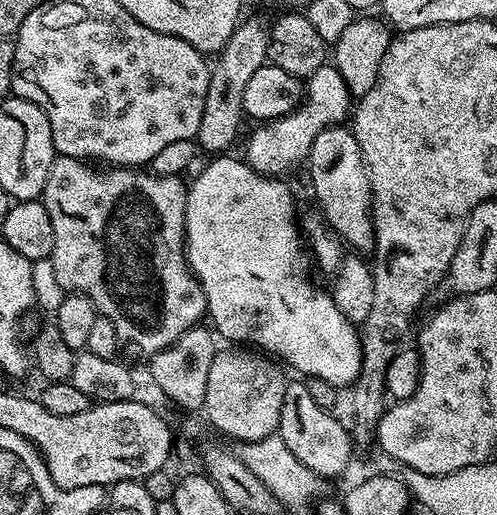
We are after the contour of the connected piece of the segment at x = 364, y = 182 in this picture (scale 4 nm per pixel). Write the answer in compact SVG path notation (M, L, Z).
M337 126L322 130L308 151L306 169L308 180L312 183L312 192L320 203L319 215L327 222L331 231L340 237L349 249L356 252L376 251L376 235L372 221L373 177L368 177L368 168L364 165L365 153L361 141L348 126Z

